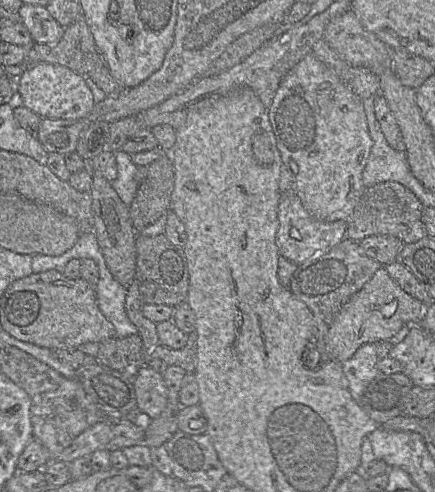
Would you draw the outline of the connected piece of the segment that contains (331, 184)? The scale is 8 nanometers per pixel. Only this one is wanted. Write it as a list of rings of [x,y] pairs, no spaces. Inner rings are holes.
[[[310,52],[280,82],[268,117],[282,164],[293,174],[305,210],[319,221],[348,221],[366,189],[362,173],[373,146],[363,101]]]

